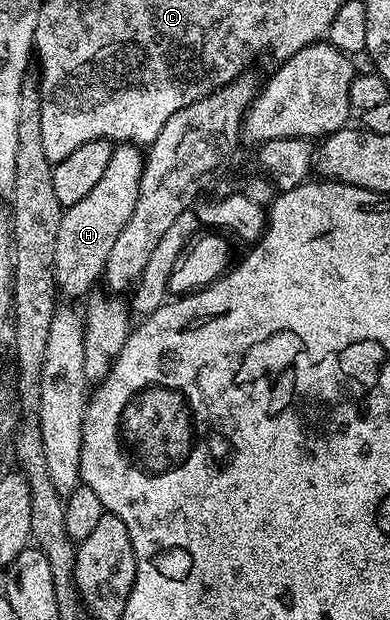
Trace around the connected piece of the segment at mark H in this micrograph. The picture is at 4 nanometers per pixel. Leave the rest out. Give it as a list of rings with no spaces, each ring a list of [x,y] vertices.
[[[116,143],[111,150],[109,166],[105,166],[105,174],[101,174],[97,186],[93,186],[81,202],[66,205],[57,229],[53,259],[55,287],[62,295],[64,292],[67,296],[83,298],[100,283],[109,262],[109,250],[113,250],[117,234],[125,230],[125,222],[129,222],[129,214],[133,214],[133,206],[137,206],[144,159],[144,153],[136,145]]]

